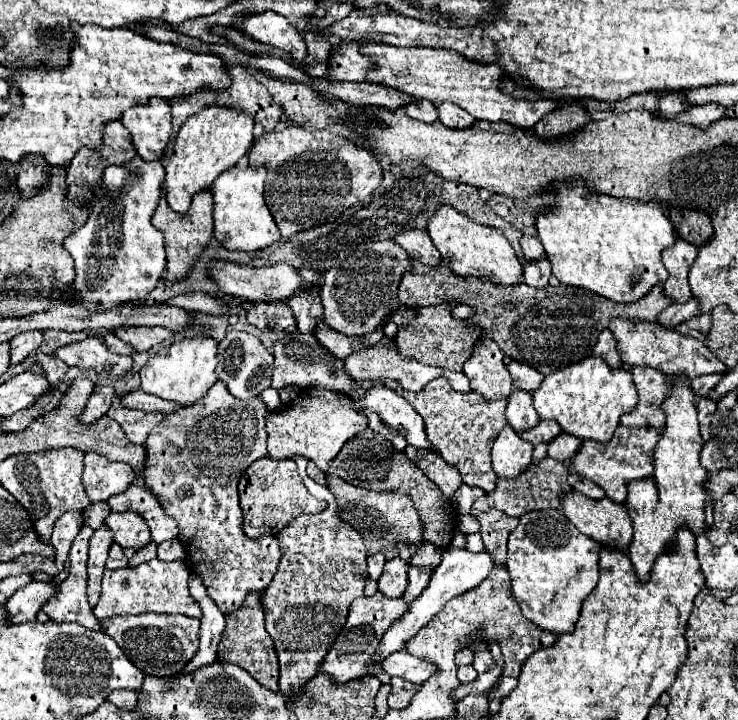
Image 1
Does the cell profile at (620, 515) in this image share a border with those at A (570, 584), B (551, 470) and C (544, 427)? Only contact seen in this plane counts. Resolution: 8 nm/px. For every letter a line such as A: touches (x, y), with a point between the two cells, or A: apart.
A: touches (579, 530)
B: touches (563, 497)
C: apart

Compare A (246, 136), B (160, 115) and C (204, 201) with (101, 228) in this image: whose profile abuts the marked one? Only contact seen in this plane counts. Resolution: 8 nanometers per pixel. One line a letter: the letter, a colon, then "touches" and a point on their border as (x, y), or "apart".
A: touches (164, 177)
B: touches (148, 161)
C: touches (161, 234)

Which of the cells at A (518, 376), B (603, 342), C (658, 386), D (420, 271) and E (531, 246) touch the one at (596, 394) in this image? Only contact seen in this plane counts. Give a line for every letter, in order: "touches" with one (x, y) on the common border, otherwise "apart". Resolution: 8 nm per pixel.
A: touches (539, 385)
B: touches (607, 362)
C: touches (636, 391)
D: touches (568, 366)
E: apart

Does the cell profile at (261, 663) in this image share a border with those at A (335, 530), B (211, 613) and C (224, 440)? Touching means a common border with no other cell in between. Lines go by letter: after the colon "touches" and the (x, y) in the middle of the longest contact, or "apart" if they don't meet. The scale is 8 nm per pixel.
A: touches (271, 640)
B: touches (221, 637)
C: touches (242, 602)

